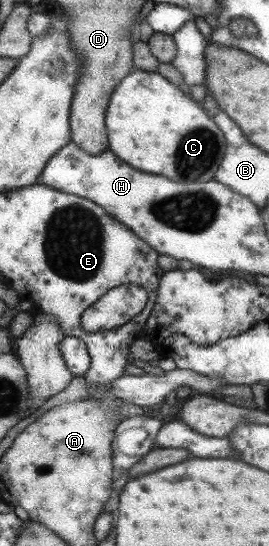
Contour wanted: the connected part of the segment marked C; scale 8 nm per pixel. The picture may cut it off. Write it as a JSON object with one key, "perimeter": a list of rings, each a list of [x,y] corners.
{"perimeter":[[[133,70],[133,72],[129,73],[129,76],[125,77],[121,84],[117,85],[115,92],[112,94],[111,104],[108,106],[108,116],[107,116],[107,124],[109,128],[109,142],[113,142],[113,146],[108,146],[111,148],[111,151],[115,153],[120,159],[124,159],[126,163],[129,163],[129,166],[136,168],[140,171],[146,171],[151,174],[157,175],[165,175],[165,178],[174,179],[177,182],[207,182],[213,180],[213,176],[215,176],[215,172],[217,172],[217,168],[219,168],[219,164],[221,164],[221,160],[223,160],[223,156],[227,156],[225,154],[225,148],[227,148],[227,144],[225,144],[225,138],[223,138],[223,132],[215,126],[215,122],[211,120],[211,118],[207,118],[205,116],[205,112],[203,112],[204,108],[201,108],[197,102],[193,102],[191,98],[187,98],[177,86],[173,86],[169,80],[165,80],[160,73],[156,71],[144,71],[144,70]]]}

